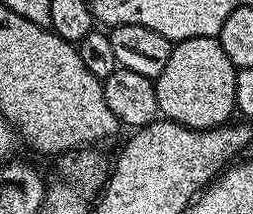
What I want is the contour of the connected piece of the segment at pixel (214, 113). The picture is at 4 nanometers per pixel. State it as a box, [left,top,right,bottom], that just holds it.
[154,37,237,131]

